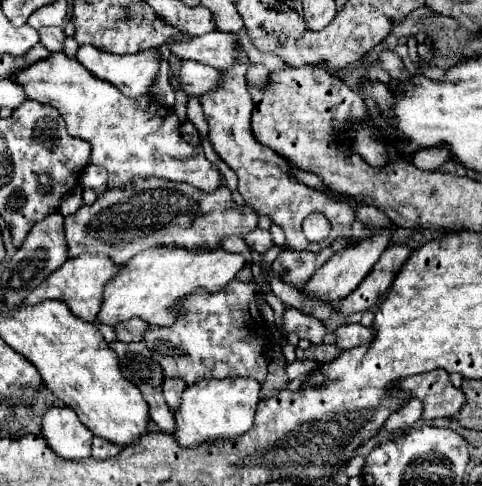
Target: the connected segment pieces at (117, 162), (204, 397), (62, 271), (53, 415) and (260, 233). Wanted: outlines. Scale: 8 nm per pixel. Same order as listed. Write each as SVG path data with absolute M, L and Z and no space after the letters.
M52 52L48 58L28 66L14 80L24 86L26 98L54 106L62 114L70 136L90 142L90 164L108 170L108 188L120 188L134 176L186 182L202 192L220 188L220 170L206 160L202 146L192 146L184 140L180 134L182 122L174 110L152 102L152 96L130 100L114 84L92 76L78 60L66 58L62 52Z
M224 378L200 380L184 390L180 412L176 412L176 440L180 446L212 444L218 440L232 440L242 436L254 424L260 384L252 378Z
M82 254L78 258L68 258L56 272L52 272L38 288L34 288L24 304L38 304L40 300L62 300L68 304L68 308L82 320L86 322L94 322L98 312L100 312L100 304L102 304L102 292L104 292L104 284L108 284L108 280L112 280L112 276L116 274L116 270L120 270L118 264L114 264L108 256L94 256L94 254Z
M68 406L50 408L42 418L40 434L48 448L64 460L84 460L90 456L94 436Z
M256 228L256 230L252 230L250 234L244 236L244 240L246 240L246 244L248 244L250 248L254 248L254 250L260 252L260 254L274 246L274 242L272 242L272 238L270 238L270 232L264 230L264 228Z

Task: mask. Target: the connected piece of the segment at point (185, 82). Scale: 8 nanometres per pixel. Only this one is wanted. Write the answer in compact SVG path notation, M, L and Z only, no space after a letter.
M184 60L180 68L180 82L188 96L202 96L204 92L212 92L212 88L220 88L222 72L206 64Z

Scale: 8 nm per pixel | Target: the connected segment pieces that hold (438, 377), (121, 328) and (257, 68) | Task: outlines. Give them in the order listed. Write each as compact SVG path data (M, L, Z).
M436 368L428 374L416 374L404 380L398 380L394 386L386 388L386 394L404 392L422 402L422 420L432 420L438 416L454 416L464 406L464 392L454 388L450 382L450 374L444 368Z
M132 318L132 320L126 320L124 324L114 326L116 338L122 342L140 342L144 330L146 330L146 322L140 318Z
M250 64L248 72L246 72L246 82L248 82L248 86L264 88L264 82L268 82L268 74L270 74L270 70L264 64Z

